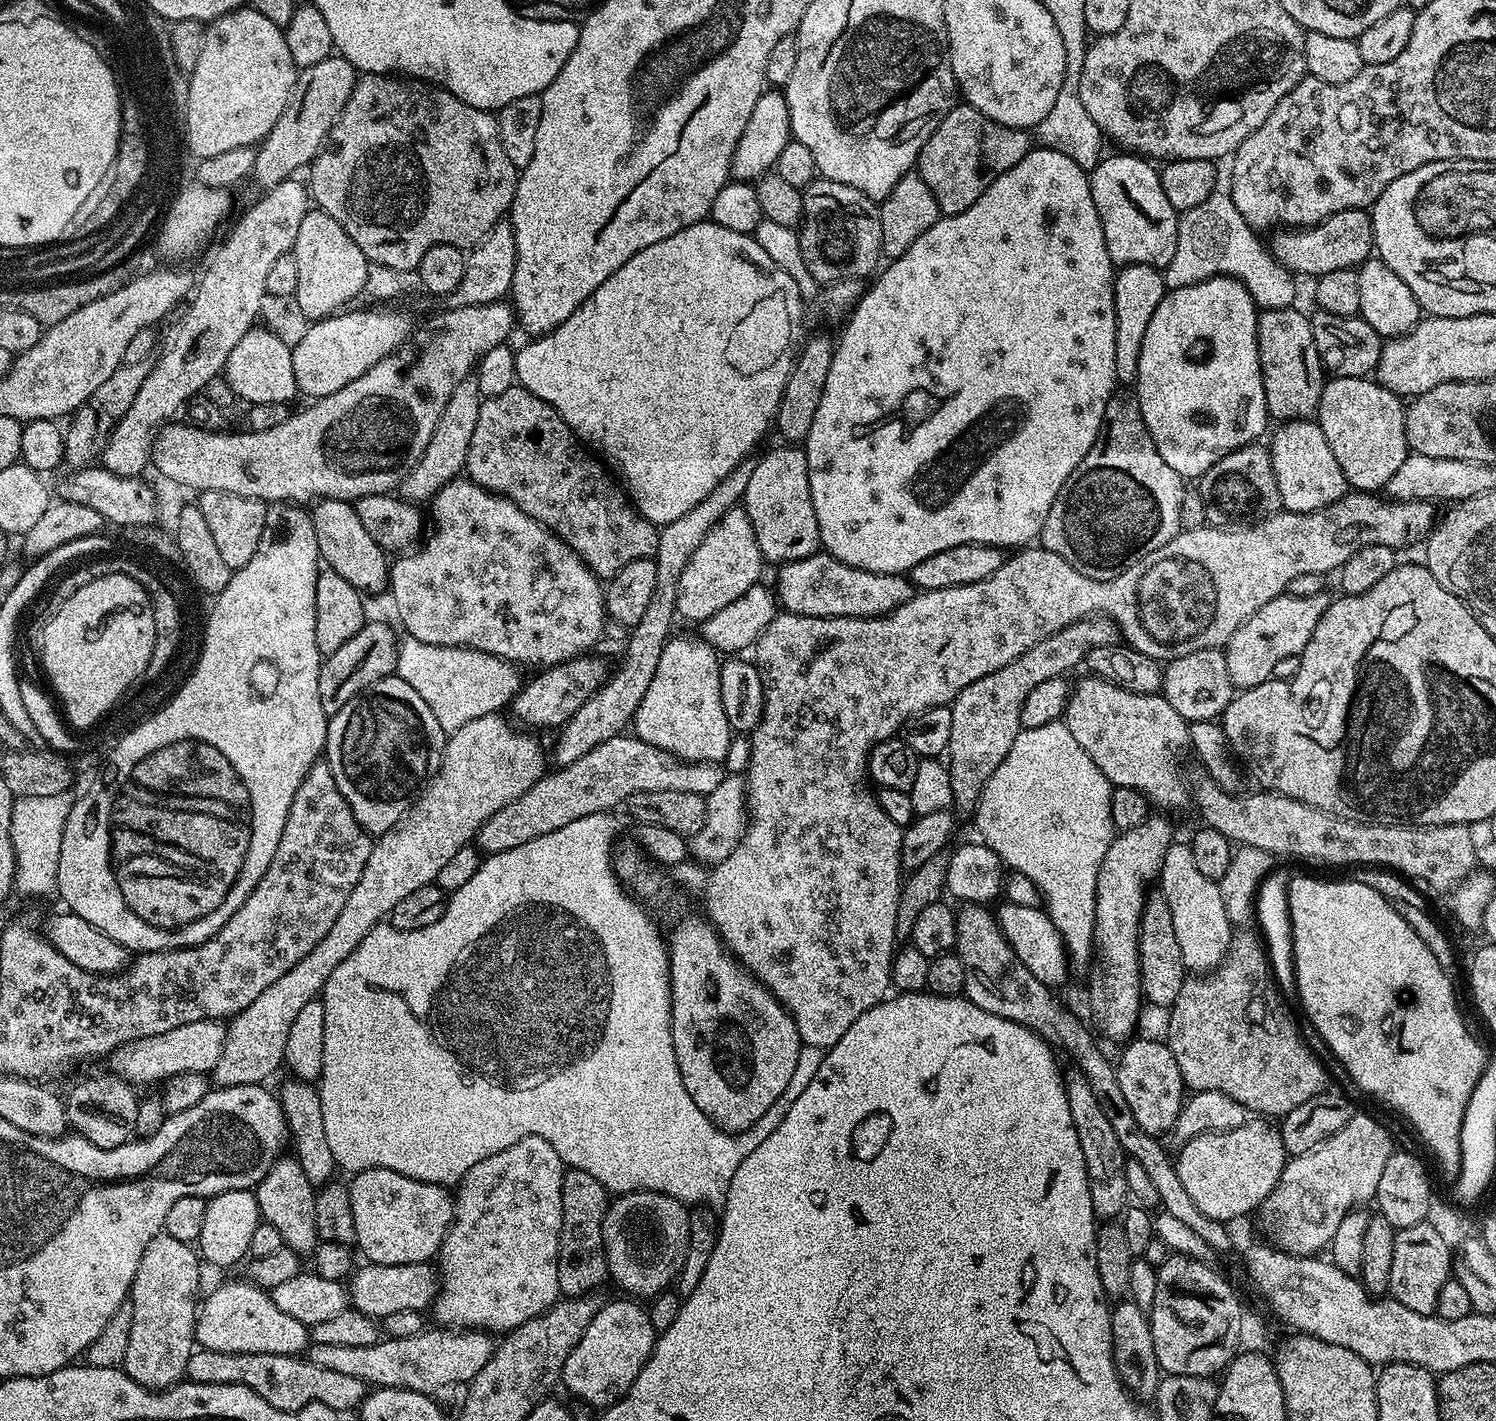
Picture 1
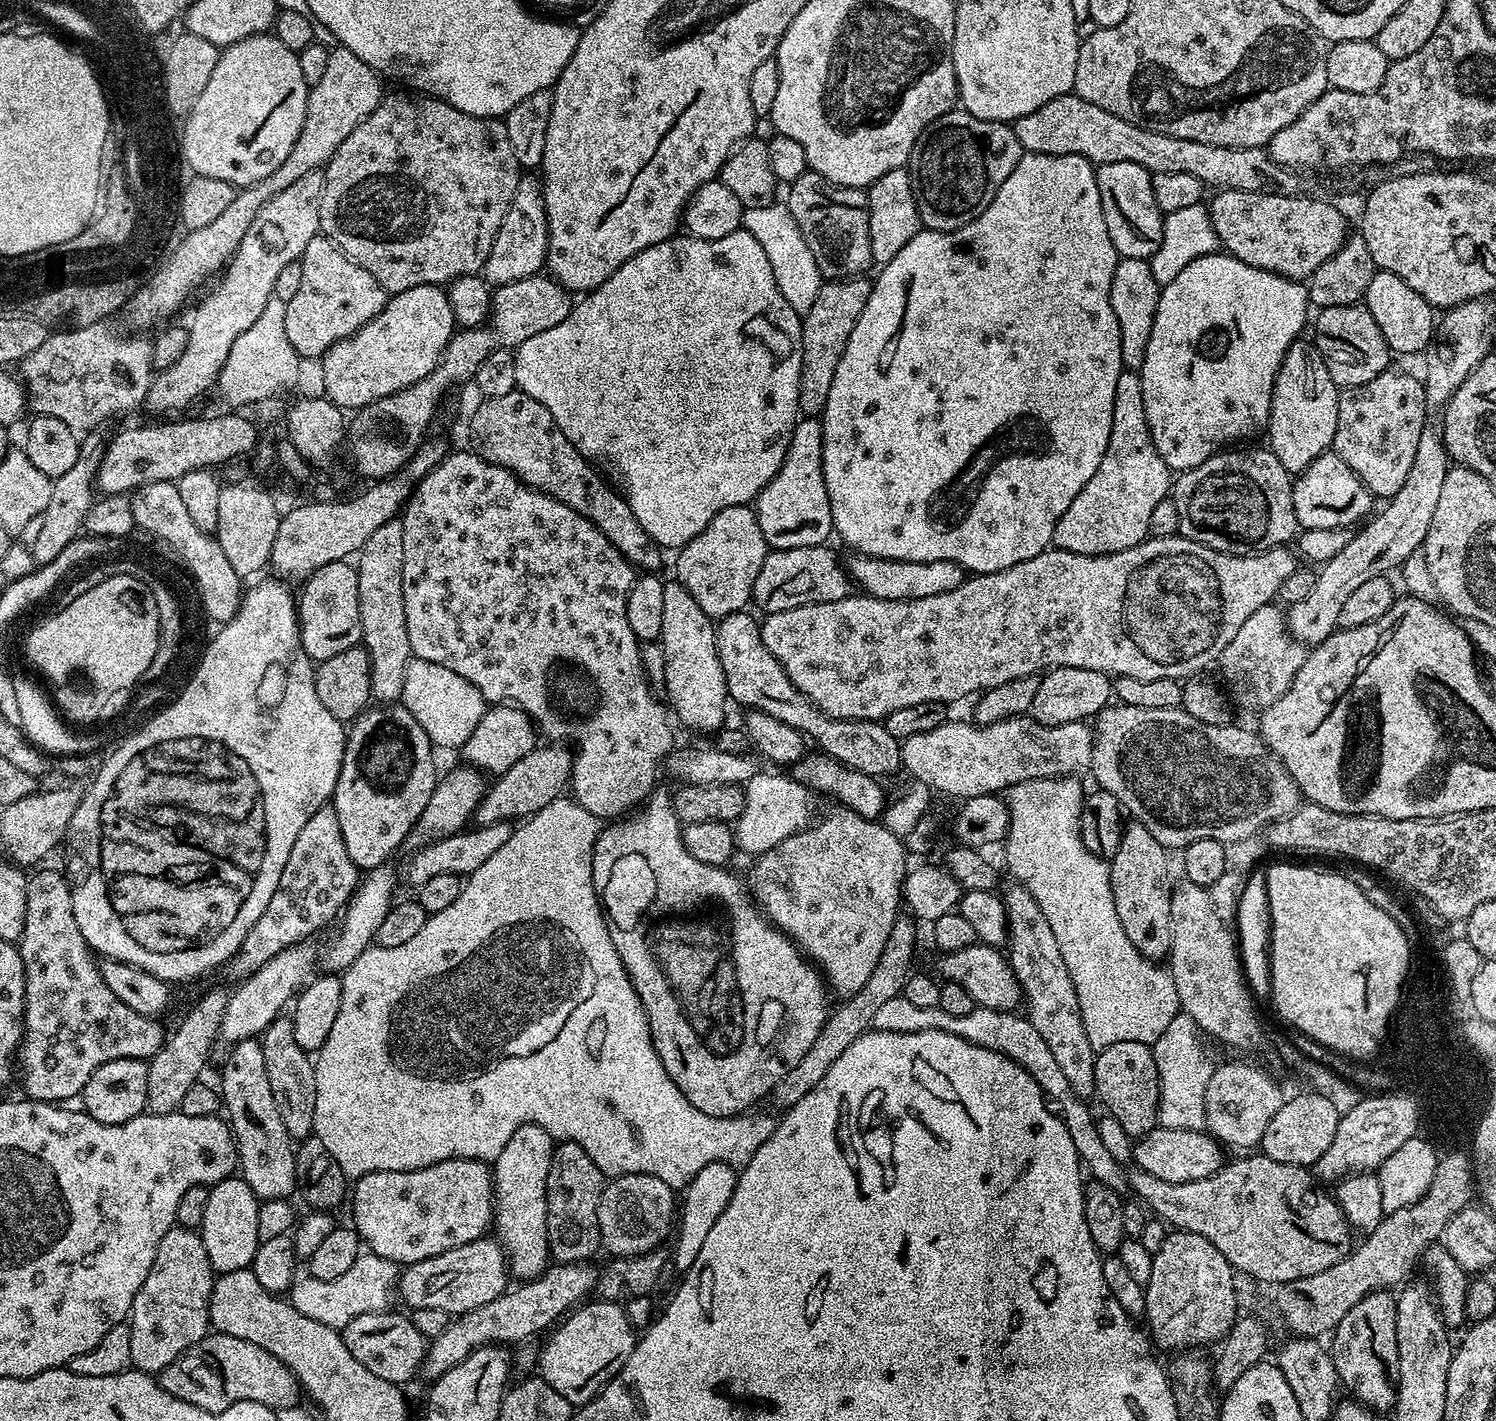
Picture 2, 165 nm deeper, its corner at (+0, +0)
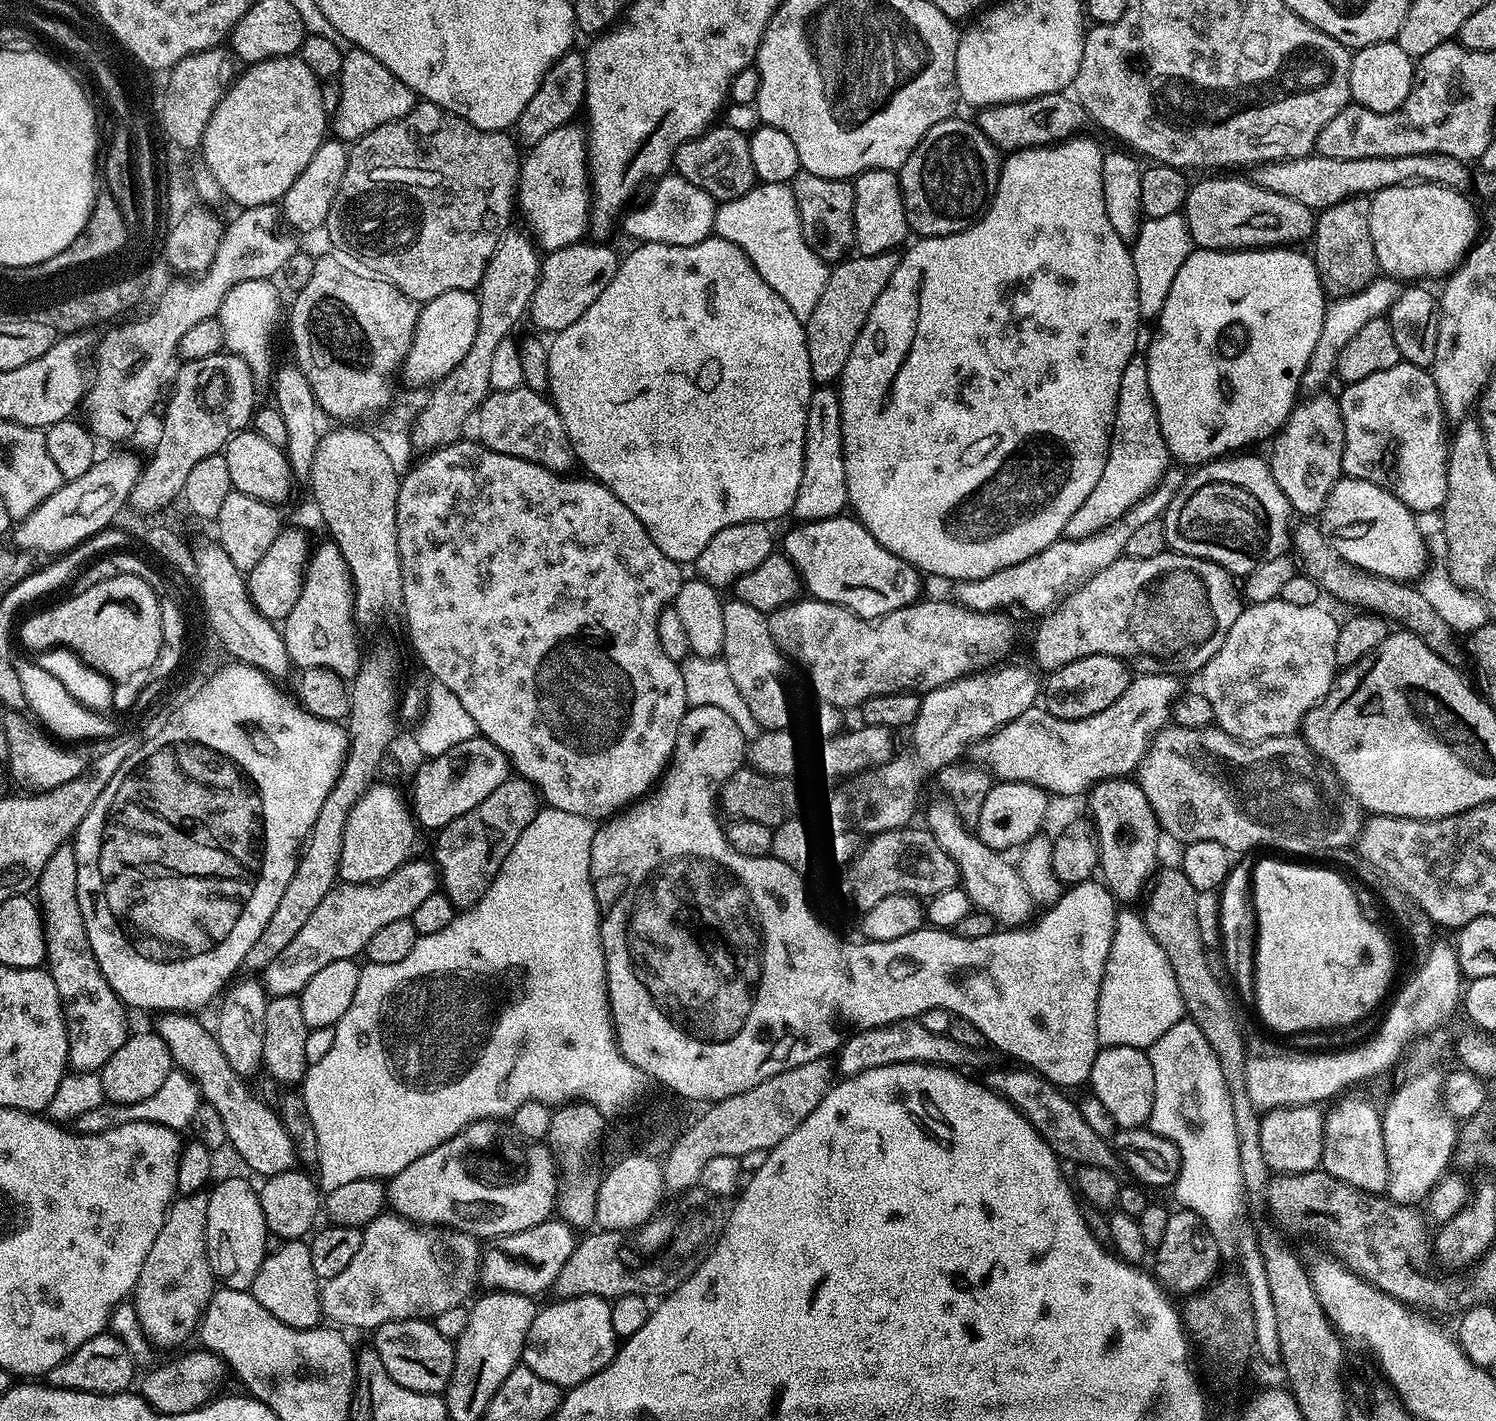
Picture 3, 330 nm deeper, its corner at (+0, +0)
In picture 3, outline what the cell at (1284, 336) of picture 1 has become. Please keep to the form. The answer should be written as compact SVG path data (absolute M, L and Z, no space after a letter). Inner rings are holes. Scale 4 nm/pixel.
M1312 396L1309 400L1301 399L1288 416L1288 421L1283 429L1274 437L1276 445L1272 448L1270 463L1274 482L1286 494L1288 501L1292 503L1293 513L1315 517L1324 508L1326 498L1330 490L1336 485L1336 481L1342 476L1342 454L1344 453L1344 423L1340 413L1340 402L1333 396Z

